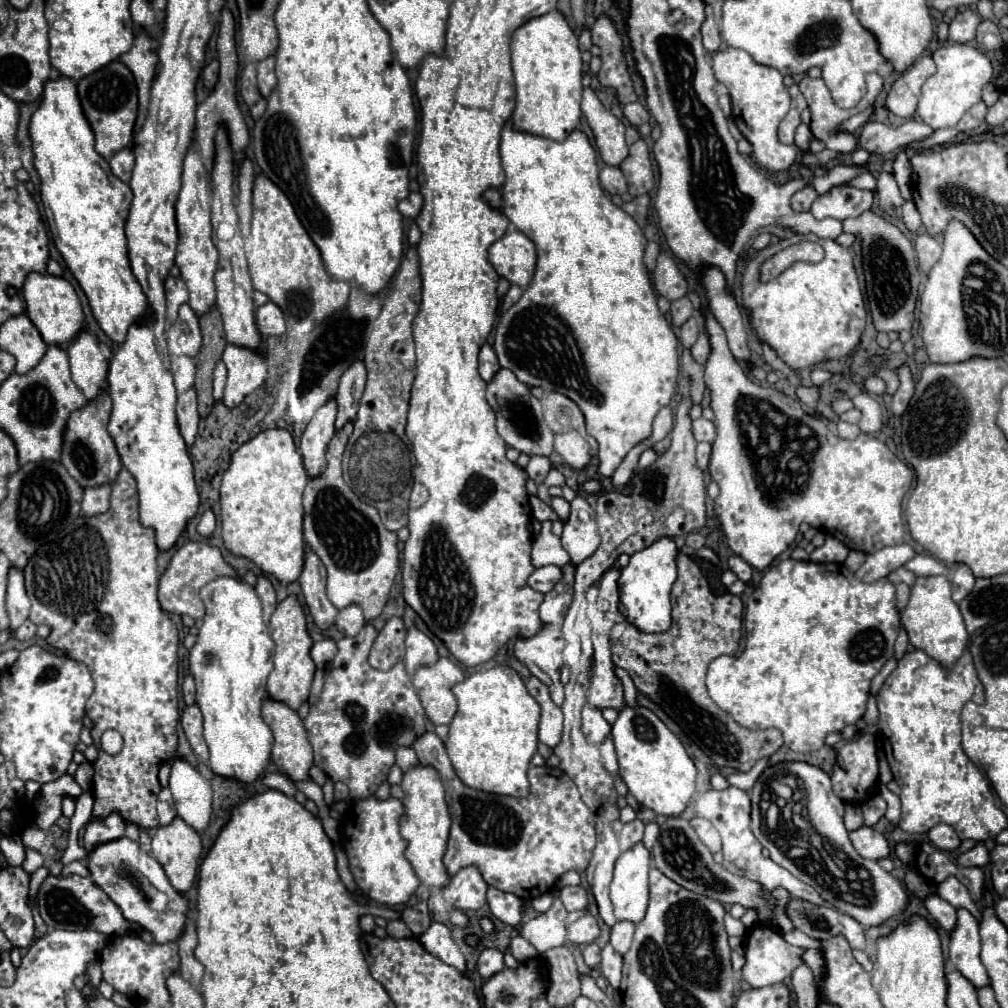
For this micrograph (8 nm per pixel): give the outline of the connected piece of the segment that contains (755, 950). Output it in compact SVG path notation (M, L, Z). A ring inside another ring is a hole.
M757 924L755 928L749 930L749 938L747 938L745 948L747 948L747 954L745 954L745 966L743 966L741 974L743 974L743 980L747 980L751 984L751 988L779 984L795 970L795 966L801 964L803 950L787 944L777 930L773 930L771 926L765 926L765 924Z

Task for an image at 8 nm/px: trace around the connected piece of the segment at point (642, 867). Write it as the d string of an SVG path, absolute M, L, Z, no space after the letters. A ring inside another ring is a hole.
M643 842L633 844L615 862L615 876L611 882L611 902L617 920L641 922L649 902L647 872L651 868L651 854Z

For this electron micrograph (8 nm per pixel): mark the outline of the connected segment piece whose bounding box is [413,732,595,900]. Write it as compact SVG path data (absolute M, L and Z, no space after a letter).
M423 732L423 736L415 740L413 750L421 764L431 764L439 772L445 786L453 820L443 858L449 876L455 876L461 868L473 864L481 870L489 886L531 900L551 892L563 872L583 872L587 868L595 848L595 816L591 816L591 810L583 804L575 782L565 772L551 766L531 766L529 796L497 796L473 790L457 778L445 752L445 744L435 732Z

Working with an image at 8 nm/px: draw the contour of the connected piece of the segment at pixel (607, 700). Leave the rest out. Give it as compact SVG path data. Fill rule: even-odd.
M601 634L595 640L595 666L593 666L593 676L591 676L591 688L587 694L587 704L601 710L603 708L623 710L625 706L623 684L619 676L615 674L615 666L611 662L607 634Z

